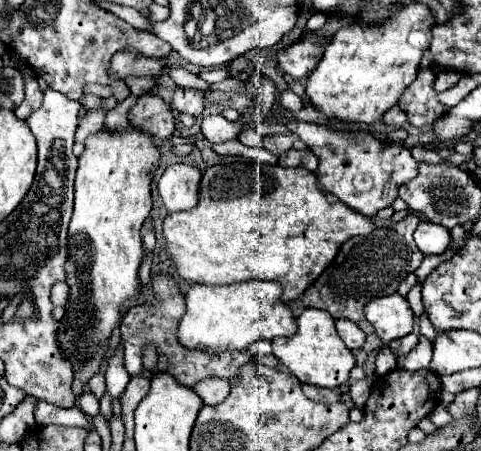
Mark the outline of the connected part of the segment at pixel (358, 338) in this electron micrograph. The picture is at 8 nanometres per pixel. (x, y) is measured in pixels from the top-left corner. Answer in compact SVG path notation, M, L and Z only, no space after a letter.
M344 318L336 320L336 330L350 350L360 350L366 342L366 334L352 320L344 320Z

